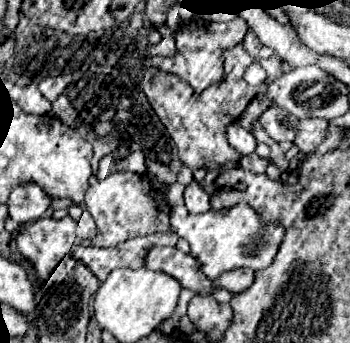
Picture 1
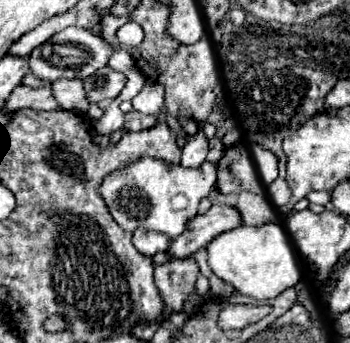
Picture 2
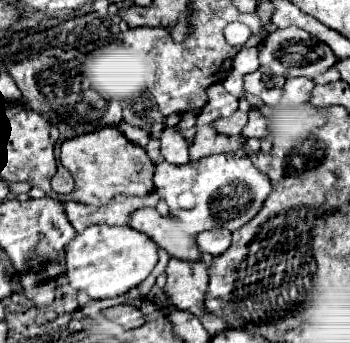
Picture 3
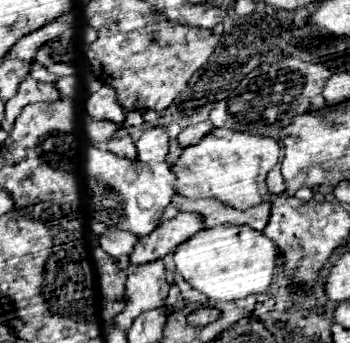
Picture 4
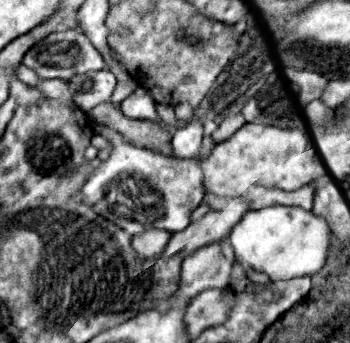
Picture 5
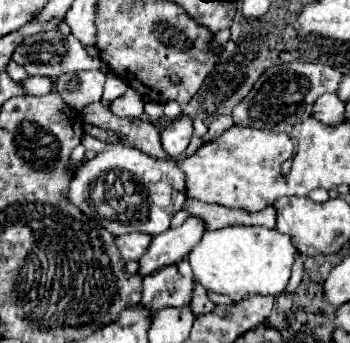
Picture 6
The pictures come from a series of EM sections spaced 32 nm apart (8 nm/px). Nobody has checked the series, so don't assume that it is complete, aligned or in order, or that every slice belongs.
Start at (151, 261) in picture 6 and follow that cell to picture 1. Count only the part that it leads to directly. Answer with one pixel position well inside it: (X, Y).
(168, 260)

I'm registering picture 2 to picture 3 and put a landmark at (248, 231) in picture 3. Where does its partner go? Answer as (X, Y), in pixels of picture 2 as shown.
(116, 232)

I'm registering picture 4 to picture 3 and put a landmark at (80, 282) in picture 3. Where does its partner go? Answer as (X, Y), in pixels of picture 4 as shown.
(253, 283)

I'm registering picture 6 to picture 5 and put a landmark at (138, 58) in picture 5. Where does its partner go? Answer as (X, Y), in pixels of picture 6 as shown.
(127, 59)

